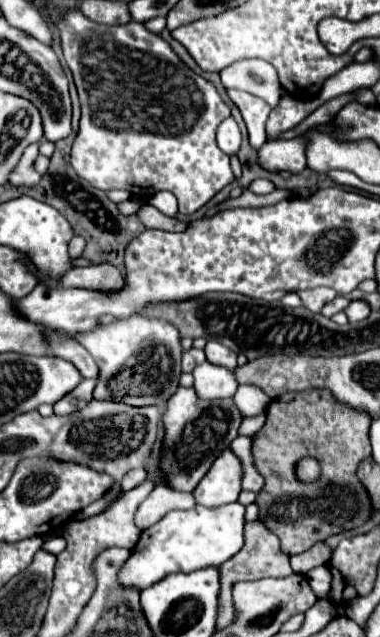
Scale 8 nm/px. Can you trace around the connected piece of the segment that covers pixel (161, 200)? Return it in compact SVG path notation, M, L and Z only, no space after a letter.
M158 191L156 195L150 197L148 203L154 205L166 217L172 217L172 219L178 217L178 203L176 203L176 197L170 191Z

